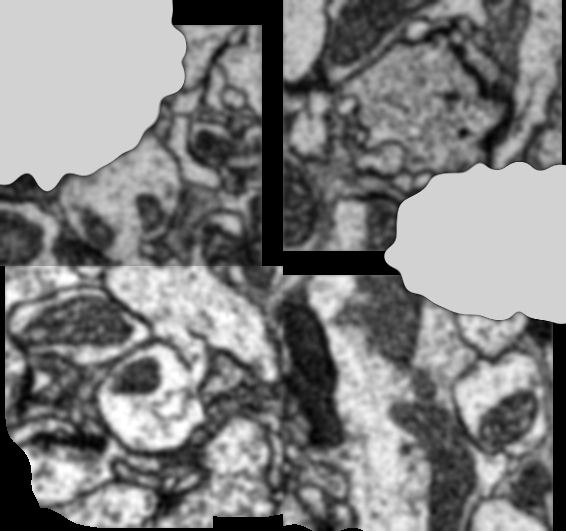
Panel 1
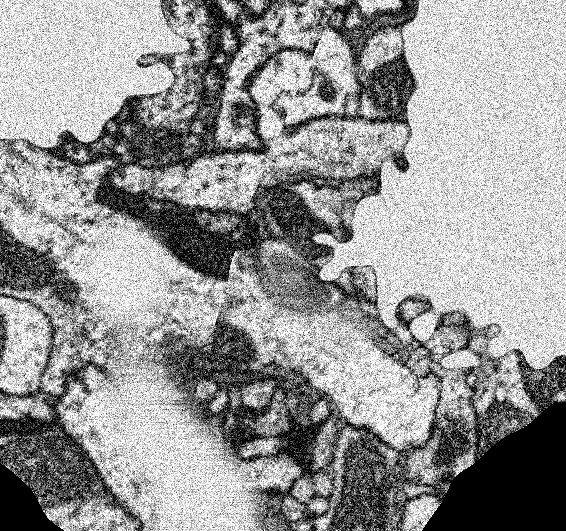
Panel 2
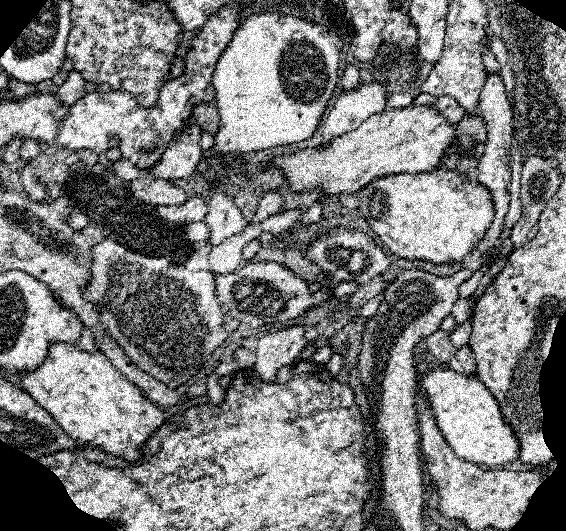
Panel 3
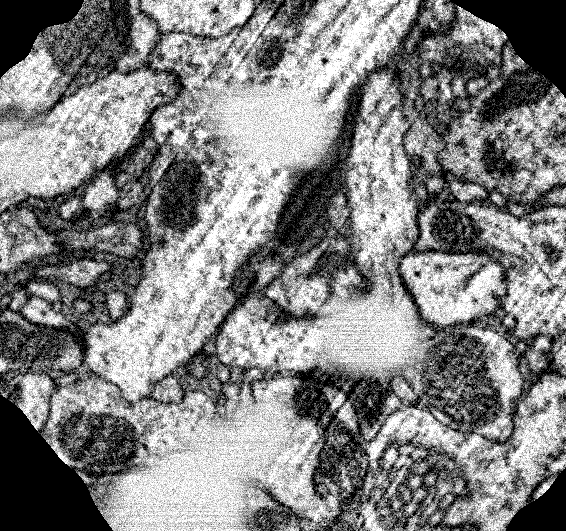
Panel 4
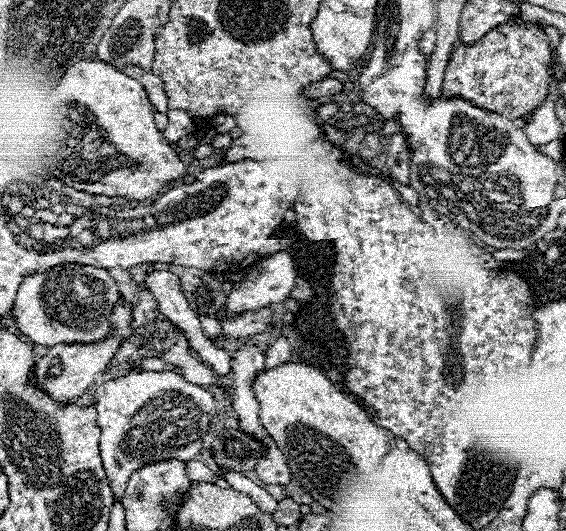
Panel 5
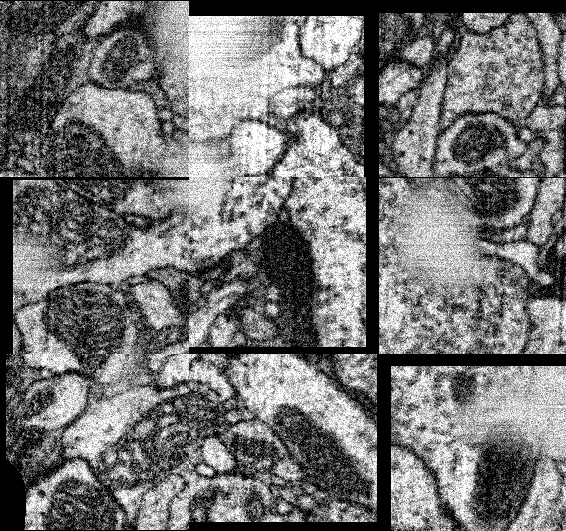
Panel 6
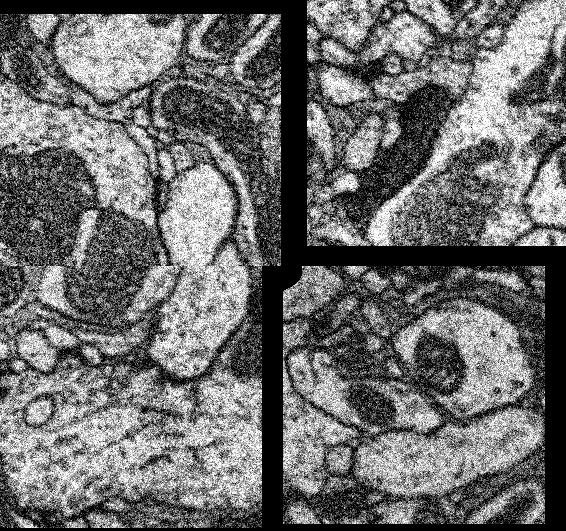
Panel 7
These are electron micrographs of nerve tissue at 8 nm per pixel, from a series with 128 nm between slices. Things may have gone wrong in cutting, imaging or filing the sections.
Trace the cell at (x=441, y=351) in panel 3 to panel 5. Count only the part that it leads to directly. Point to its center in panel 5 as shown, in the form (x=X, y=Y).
(x=322, y=89)

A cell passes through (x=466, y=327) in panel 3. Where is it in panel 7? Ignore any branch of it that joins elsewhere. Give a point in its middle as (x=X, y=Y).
(x=167, y=171)

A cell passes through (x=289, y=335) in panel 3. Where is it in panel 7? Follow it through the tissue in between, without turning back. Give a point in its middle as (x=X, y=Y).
(x=34, y=347)

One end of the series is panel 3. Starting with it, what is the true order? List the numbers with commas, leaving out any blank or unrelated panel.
3, 7, 1, 2, 4, 6, 5

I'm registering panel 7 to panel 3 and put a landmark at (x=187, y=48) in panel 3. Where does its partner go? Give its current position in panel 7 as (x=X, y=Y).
(x=530, y=286)

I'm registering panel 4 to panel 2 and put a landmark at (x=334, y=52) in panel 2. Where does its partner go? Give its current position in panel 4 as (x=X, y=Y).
(x=482, y=306)

